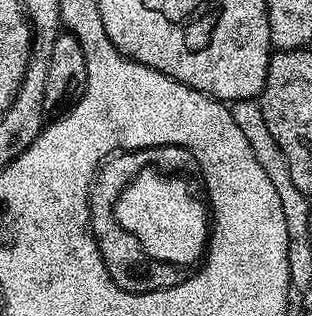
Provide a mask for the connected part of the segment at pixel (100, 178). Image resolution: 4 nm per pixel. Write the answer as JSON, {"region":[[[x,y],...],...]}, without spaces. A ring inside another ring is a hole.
{"region":[[[130,150],[117,152],[105,158],[100,164],[100,169],[96,171],[96,177],[92,179],[92,187],[88,193],[88,226],[92,229],[92,239],[96,242],[98,252],[113,280],[124,290],[135,294],[169,290],[182,281],[181,267],[172,266],[168,262],[156,262],[146,252],[146,248],[138,244],[138,236],[126,232],[126,228],[118,224],[118,196],[122,196],[122,192],[134,180],[134,176],[138,176],[141,170],[149,169],[148,156],[148,150]]]}

